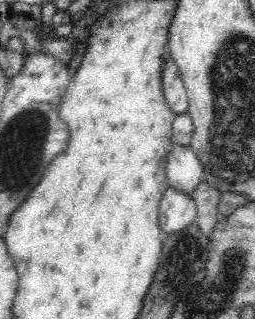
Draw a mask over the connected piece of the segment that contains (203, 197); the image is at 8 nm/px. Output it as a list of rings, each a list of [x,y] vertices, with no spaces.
[[[204,179],[200,181],[195,192],[192,193],[196,205],[197,224],[201,233],[211,239],[215,227],[219,223],[217,203],[219,203],[220,192],[211,188]]]

